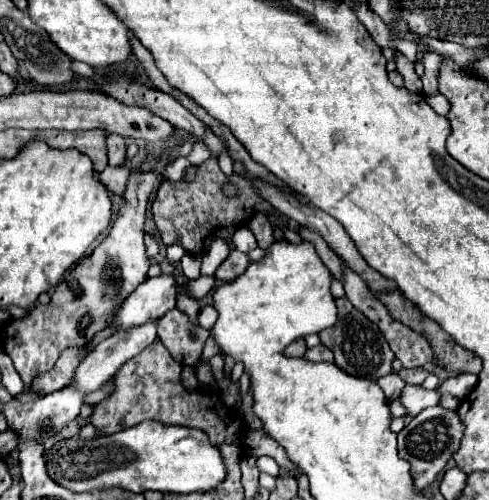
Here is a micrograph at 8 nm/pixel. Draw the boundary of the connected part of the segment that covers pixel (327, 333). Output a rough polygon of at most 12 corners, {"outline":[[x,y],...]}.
{"outline":[[347,298],[319,332],[335,364],[377,380],[395,360],[377,324]]}

